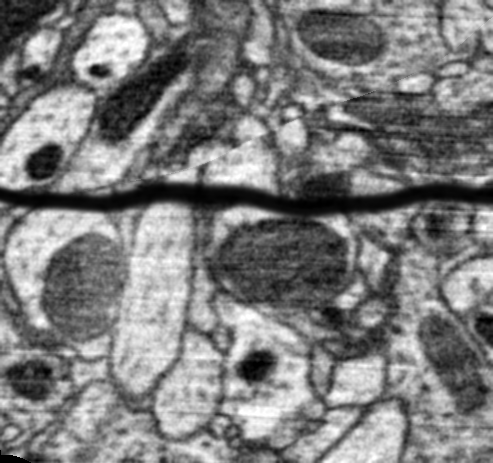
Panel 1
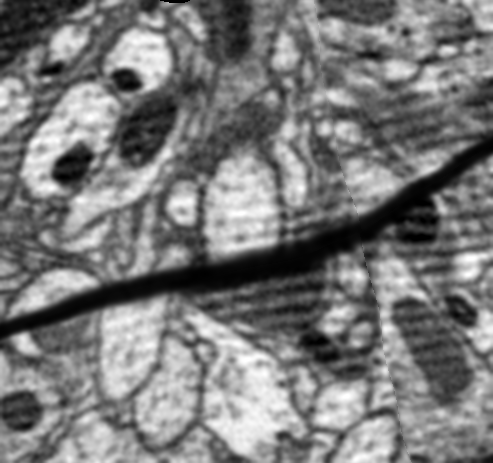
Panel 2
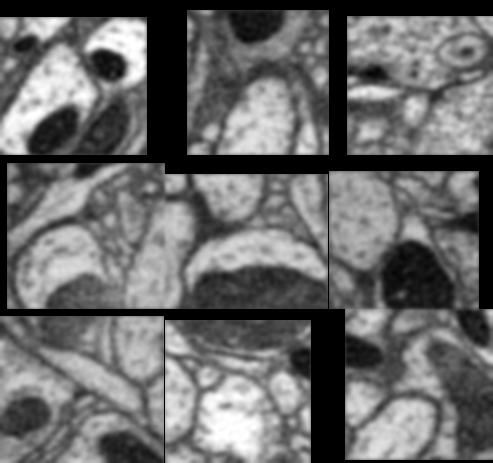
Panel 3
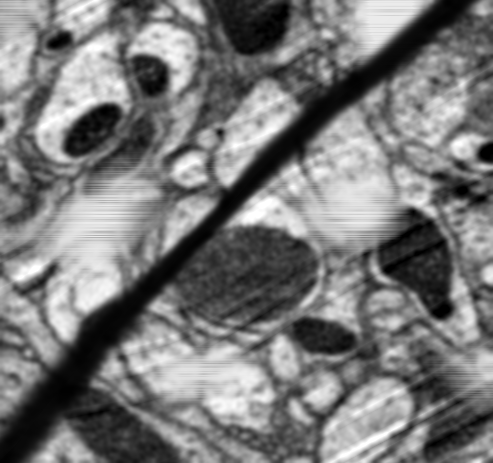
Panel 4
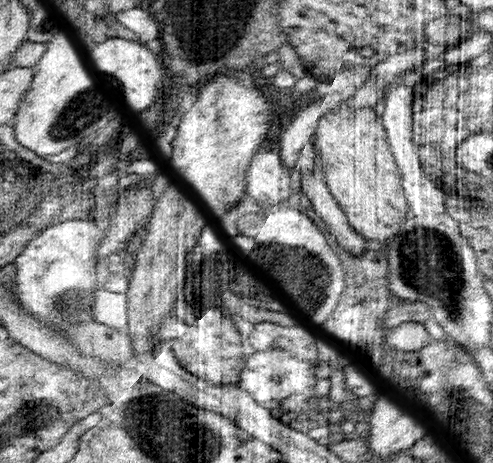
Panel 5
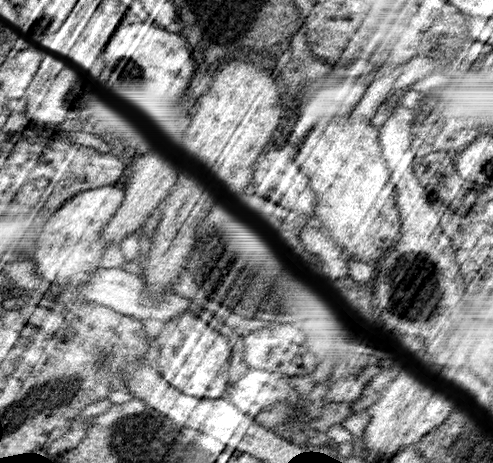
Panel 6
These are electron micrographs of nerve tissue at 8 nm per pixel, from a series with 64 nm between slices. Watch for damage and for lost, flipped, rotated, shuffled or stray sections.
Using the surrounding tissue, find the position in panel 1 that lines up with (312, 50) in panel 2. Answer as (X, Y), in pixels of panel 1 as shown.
(290, 45)

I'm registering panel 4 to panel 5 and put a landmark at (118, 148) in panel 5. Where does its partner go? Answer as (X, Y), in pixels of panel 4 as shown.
(130, 163)

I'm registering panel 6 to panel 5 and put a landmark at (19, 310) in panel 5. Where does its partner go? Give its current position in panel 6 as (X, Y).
(27, 293)

